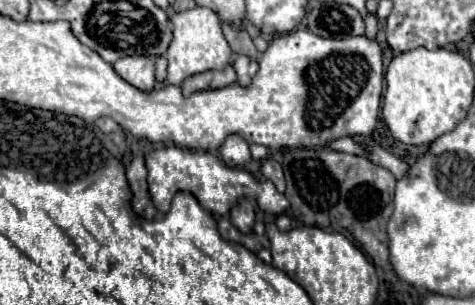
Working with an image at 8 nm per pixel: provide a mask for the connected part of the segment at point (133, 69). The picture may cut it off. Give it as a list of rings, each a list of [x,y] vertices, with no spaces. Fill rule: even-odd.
[[[120,58],[114,62],[114,70],[142,92],[152,92],[156,86],[154,62],[150,58]]]

